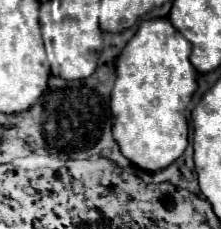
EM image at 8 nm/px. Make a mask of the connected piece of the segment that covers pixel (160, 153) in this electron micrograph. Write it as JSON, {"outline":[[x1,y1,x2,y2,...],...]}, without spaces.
{"outline":[[168,19,142,21,136,35,126,43,116,61,116,83,112,89,112,135,120,145,122,155,144,171,160,171,172,165,188,145,188,119,186,107,196,91,196,69,190,63,190,43,172,27]]}

